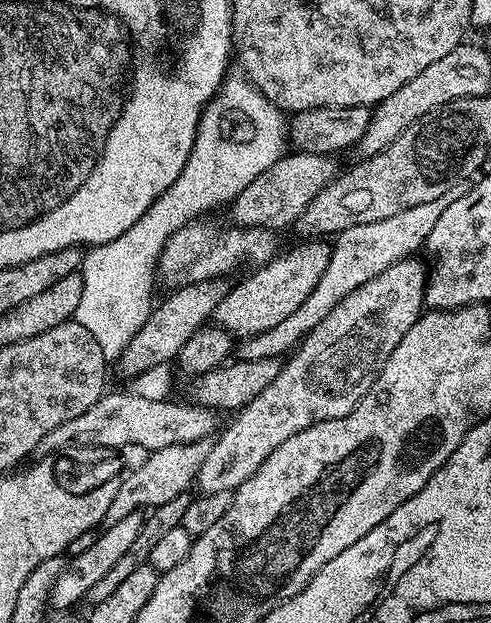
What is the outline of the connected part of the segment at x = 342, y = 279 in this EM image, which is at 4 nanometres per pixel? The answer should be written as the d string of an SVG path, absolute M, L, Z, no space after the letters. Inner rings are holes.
M472 178L459 180L453 187L449 187L444 195L433 199L430 203L421 203L418 207L411 207L398 215L377 220L375 223L358 224L357 227L347 228L346 231L338 234L332 246L325 275L321 275L320 282L308 299L305 299L305 302L301 303L300 307L283 322L277 323L268 331L259 332L256 336L244 338L236 346L236 356L242 361L256 361L280 358L292 352L311 333L313 327L317 327L317 324L337 307L337 303L345 299L346 295L352 294L357 287L363 286L369 279L376 278L381 271L387 270L393 263L416 254L419 251L417 249L421 249L426 244L429 232L433 231L434 224L441 219L442 212L450 204L467 195L473 185Z

